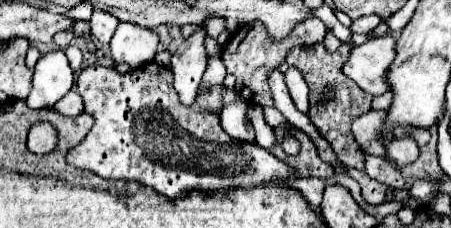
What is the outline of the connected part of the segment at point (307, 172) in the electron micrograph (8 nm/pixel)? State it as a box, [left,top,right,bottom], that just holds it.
[276,130,334,178]

